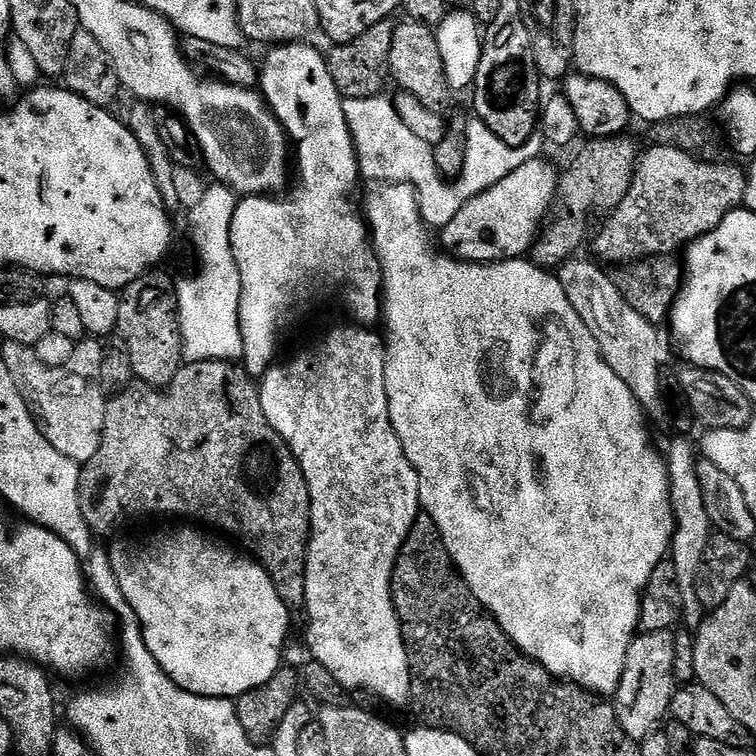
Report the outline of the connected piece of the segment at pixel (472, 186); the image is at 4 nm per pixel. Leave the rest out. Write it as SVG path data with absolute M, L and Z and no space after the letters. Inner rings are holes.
M387 95L345 100L344 113L350 126L352 144L356 148L356 160L360 163L361 177L365 181L376 180L372 182L381 185L411 184L420 197L420 219L432 230L444 228L450 218L454 218L454 214L458 214L458 210L470 202L470 198L482 194L482 190L490 190L494 182L502 182L506 174L514 174L518 166L541 155L539 139L533 138L520 148L511 148L502 142L502 138L498 138L498 134L494 134L494 130L490 130L490 126L478 118L472 118L466 124L466 166L462 166L462 174L457 180L449 182L434 166L433 147L422 142L402 122L393 101Z

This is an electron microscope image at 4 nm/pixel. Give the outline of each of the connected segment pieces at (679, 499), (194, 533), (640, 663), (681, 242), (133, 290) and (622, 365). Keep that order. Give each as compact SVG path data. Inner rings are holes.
M676 440L666 448L668 462L668 477L672 486L672 513L676 518L676 533L672 535L670 559L678 574L678 582L682 590L684 603L683 623L689 629L700 627L706 610L698 602L696 579L702 562L702 554L706 554L706 546L712 541L714 529L710 522L710 514L706 514L706 501L702 498L702 486L698 482L697 449L688 440ZM693 448L693 449L692 449Z
M188 526L192 528L176 528L173 532L168 532L165 536L152 536L144 545L136 544L133 548L127 548L124 544L116 544L110 548L112 558L112 569L118 578L118 587L120 588L121 597L130 602L134 614L140 623L140 629L144 635L146 646L150 654L166 670L166 674L182 690L186 690L195 696L226 696L235 698L270 682L274 674L282 667L280 660L284 656L284 643L288 640L288 616L290 609L284 605L282 598L278 598L278 590L270 578L270 574L263 568L260 563L251 555L243 554L239 556L236 552L231 552L228 548L223 548L220 544L215 544L208 536L203 536L199 532L199 527Z
M671 631L640 632L626 650L626 666L614 693L616 720L632 740L644 740L665 723L672 710L672 694L678 687L674 672L675 638Z
M656 144L639 157L636 173L626 198L612 213L608 224L596 236L597 261L623 266L645 256L671 256L693 244L699 236L714 230L726 214L744 203L745 169L736 164L697 160L677 148Z
M153 270L144 273L134 282L130 282L120 293L118 306L118 322L115 335L120 336L119 343L130 354L130 366L134 366L136 380L141 384L148 384L152 388L165 389L168 383L178 374L178 370L185 363L184 339L180 336L180 312L176 297L176 280L168 277L164 270Z
M569 258L558 268L562 290L566 290L570 306L578 310L578 318L582 318L590 334L594 334L594 342L598 342L602 358L610 370L614 370L614 374L618 374L618 378L630 386L640 407L651 419L653 416L658 423L666 423L670 408L665 401L660 380L660 336L656 333L659 332L657 325L646 322L646 318L642 318L634 306L624 301L615 279L609 273L607 276L599 263L580 259Z

